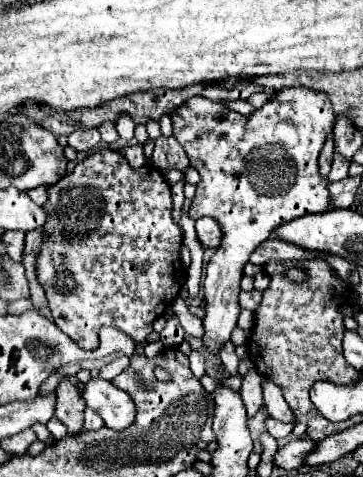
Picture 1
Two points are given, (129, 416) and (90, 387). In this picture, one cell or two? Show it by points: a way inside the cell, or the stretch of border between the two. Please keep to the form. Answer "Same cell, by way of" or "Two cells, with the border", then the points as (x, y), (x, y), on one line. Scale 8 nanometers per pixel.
Same cell, by way of (116, 421)

